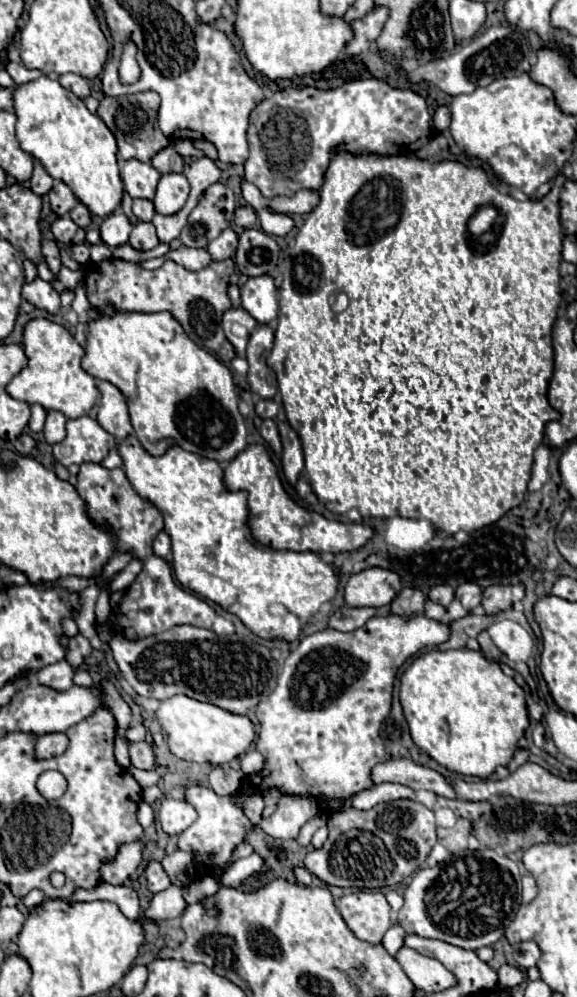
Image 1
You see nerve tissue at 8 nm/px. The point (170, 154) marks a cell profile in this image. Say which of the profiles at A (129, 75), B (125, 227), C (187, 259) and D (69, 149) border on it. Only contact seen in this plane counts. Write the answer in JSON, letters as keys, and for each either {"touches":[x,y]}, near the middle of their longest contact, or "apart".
{"A":"apart","B":"apart","C":"apart","D":"apart"}

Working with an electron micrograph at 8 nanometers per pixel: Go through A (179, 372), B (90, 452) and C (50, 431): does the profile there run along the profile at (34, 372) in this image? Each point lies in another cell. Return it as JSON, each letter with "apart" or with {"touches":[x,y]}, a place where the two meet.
{"A":{"touches":[84,368]},"B":{"touches":[76,418]},"C":{"touches":[58,410]}}

